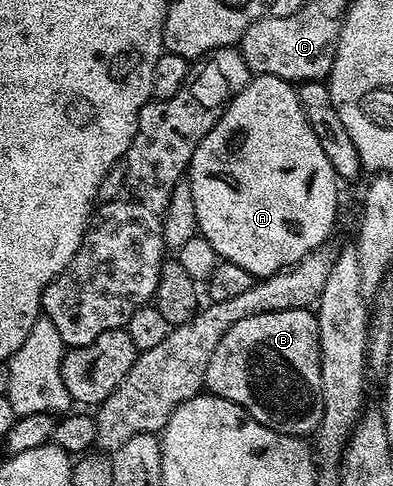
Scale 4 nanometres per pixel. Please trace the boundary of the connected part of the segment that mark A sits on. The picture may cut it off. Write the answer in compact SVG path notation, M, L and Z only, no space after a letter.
M262 74L253 77L248 85L232 95L214 128L210 128L210 132L206 132L206 136L198 144L192 157L192 164L186 171L186 178L192 183L194 192L194 212L198 216L199 237L208 241L210 248L214 248L219 258L238 264L238 268L246 268L246 272L250 272L256 280L268 278L271 274L277 274L279 270L287 270L294 263L301 262L307 254L320 249L329 241L328 237L336 226L336 205L340 202L341 183L334 168L330 168L330 160L326 160L326 152L322 152L322 144L318 144L318 136L314 136L314 128L310 128L306 120L306 112L302 112L302 104L296 95L296 86L278 76Z

